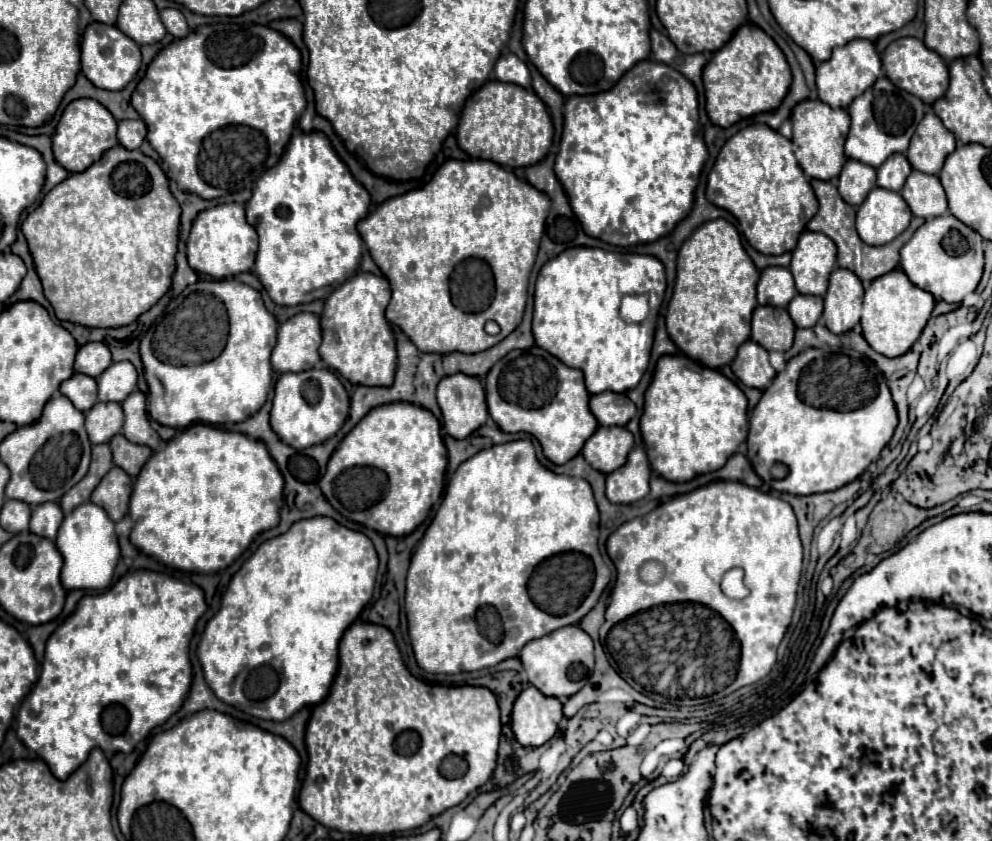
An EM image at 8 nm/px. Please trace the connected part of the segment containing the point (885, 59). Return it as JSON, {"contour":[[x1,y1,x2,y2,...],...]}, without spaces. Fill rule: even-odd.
{"contour":[[904,37,898,41,892,41,884,55,882,55,882,67,886,71,886,77,902,91,916,95,918,99,924,101,924,105,932,105,934,101,938,101,948,87,948,65,946,61,930,51,920,39,914,37]]}

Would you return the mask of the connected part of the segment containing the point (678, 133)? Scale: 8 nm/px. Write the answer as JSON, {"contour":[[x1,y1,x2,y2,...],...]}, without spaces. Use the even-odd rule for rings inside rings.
{"contour":[[644,59,642,63,636,63,610,91,566,99,564,131,554,173,586,235,610,245,630,247,652,243,668,235,676,223,690,213,694,189,706,159,708,149,698,125,698,99,694,85,670,65]]}

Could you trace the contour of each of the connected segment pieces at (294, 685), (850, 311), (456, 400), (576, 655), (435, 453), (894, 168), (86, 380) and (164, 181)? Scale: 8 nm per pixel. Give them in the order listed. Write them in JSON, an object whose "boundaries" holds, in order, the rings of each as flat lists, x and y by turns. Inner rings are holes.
{"boundaries":[[[330,517,302,519,284,535,262,543,232,577,220,611,208,621,198,643,198,659,210,689,224,703,268,721,286,721,300,709,322,703,336,677,338,643,372,599,376,573,378,555,372,541]],[[834,269,830,275,828,293,824,297,826,305,824,325,836,335,850,331,860,321,862,295,864,287,852,271]],[[462,373,438,383,438,405,442,409,444,429,454,439,466,439,488,419,482,383]],[[578,625,562,627,558,631,552,631,550,635,544,635,542,639,530,641,520,651,520,661,530,685,534,685,540,693,556,697,564,703,588,683,588,677,594,671,594,643,590,635,586,635]],[[388,403,388,405,382,405,382,407,372,409,372,411,340,441,338,449,336,449,334,455,330,457,326,475,320,479,320,489,322,489,324,497,326,497,326,501,328,501,340,515,344,515,346,519,350,519,350,521,354,521,354,523,360,523,360,525,364,525,364,527,368,527,368,529,374,529,374,531,378,531,378,533,382,533,382,535,406,537,406,535,410,535,410,533,428,517,432,505,440,499,442,489,444,489,444,471,446,471,446,465,448,465,448,451,446,451,446,447,444,447,444,443,442,443,442,437,440,437,440,423,438,423,438,419,436,419,430,411,426,411,424,407,414,407,412,403]],[[898,153,898,155,892,155,890,159,886,159,886,163,882,163,882,167,878,167,876,171,878,171,878,187,890,189,890,191,900,191,904,187,904,181,912,173,912,167,910,167,906,155]],[[76,373,70,379,66,379,60,385,60,393,66,395,72,401,72,405,82,413,86,413,98,401,96,379,90,379,88,375,82,375,82,373]],[[112,147,110,151,106,151,106,155,102,155,102,159,98,159,98,163,94,163,92,167,88,167,82,173,72,173,68,175,68,179,64,179,62,183,58,183,58,187,54,187,44,199,42,203,26,217,26,221,22,223,22,233,26,235,34,265,36,265,36,273,42,281,44,287,44,295,50,301,50,305,54,307,54,313,60,321,72,321,84,327,102,327,102,329,110,329,110,327,124,327,134,323,142,313,146,313,152,305,158,303,158,299,162,299,166,295,166,291,172,285,172,275,176,269,174,263,174,255,178,249,178,229,180,229,180,205,174,199,174,195,168,189,168,177,164,175,162,167,146,157,140,149,134,151,126,151,124,147]]]}

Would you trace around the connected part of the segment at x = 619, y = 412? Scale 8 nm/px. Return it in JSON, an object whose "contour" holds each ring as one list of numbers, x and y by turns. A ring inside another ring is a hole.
{"contour":[[604,391,602,395,590,397,590,411,596,417,596,421,604,427,624,427,636,415,636,405,624,393,614,395,612,391]]}

